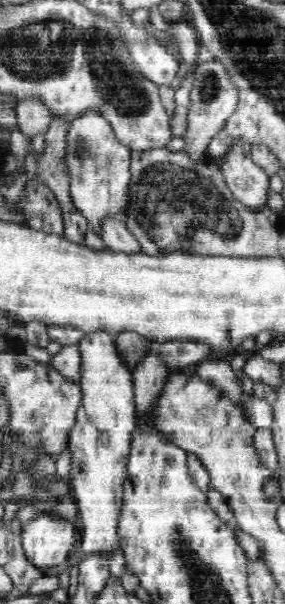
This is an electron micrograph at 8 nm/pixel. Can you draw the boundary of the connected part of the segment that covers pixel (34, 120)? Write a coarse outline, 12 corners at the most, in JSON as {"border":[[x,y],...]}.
{"border":[[36,98],[16,105],[20,132],[35,138],[53,120],[47,105]]}

